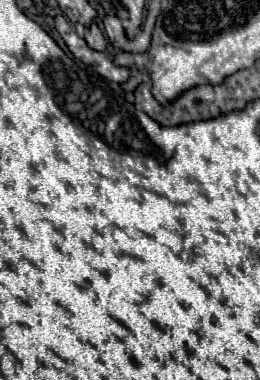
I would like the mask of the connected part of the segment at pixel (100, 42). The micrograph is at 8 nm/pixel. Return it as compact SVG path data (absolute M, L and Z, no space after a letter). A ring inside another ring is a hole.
M95 22L90 25L84 38L92 49L102 52L106 50L107 38Z

